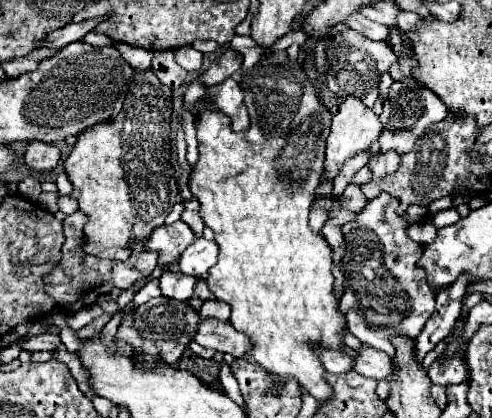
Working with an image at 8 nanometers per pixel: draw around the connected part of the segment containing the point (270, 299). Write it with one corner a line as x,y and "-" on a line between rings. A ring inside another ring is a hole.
267,50
261,60
251,68
251,70
243,70
241,78
239,78
239,86
243,86
245,92
245,104
249,110
249,118
251,118
251,126
245,132
233,132
231,130
231,120
225,114
219,114
219,110
203,110
203,114
197,114
195,118
195,128
197,128
197,140
199,140
199,160
193,166
191,174
189,174
189,190
193,192
193,196
199,200
201,204
201,218
205,222
205,226
209,226
215,232
215,242
219,246
219,260
217,264
209,270
209,290
215,294
217,300
225,302
231,306
231,324
235,330
247,334
253,340
253,350
249,352
249,358
255,360
259,366
263,366
265,370
269,370
271,374
277,376
293,376
297,378
299,386
309,392
311,396
315,396
319,402
327,402
333,394
327,382
323,382
323,364
317,358
317,354
311,350
309,342
319,342
325,348
333,348
333,350
343,350
343,330
345,330
345,318
339,312
339,300
333,296
333,274
331,274
331,262
333,262
333,250
327,244
327,240
323,238
323,234
317,234
309,228
309,206
315,200
315,188
319,184
321,172
323,172
323,162
325,162
325,140
329,134
329,124
331,124
331,112
323,106
323,102
319,100
319,94
315,90
315,86
309,80
301,80
295,76
297,72
297,62
291,62
285,50

